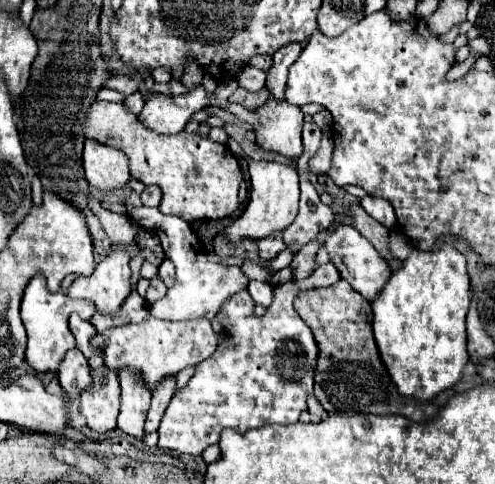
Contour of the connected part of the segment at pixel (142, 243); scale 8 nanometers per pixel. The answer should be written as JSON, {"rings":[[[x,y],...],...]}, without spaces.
{"rings":[[[139,229],[139,233],[137,233],[137,245],[139,245],[141,253],[143,253],[143,259],[149,261],[151,265],[159,267],[161,261],[165,259],[163,249],[161,249],[161,243],[157,241],[155,233],[145,231],[145,229]]]}

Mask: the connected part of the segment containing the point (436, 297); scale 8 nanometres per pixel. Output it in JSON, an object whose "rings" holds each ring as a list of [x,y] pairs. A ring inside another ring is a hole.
{"rings":[[[443,245],[439,251],[411,251],[409,259],[399,271],[393,271],[391,279],[371,303],[373,307],[373,331],[381,353],[381,361],[387,367],[397,391],[403,397],[413,397],[421,403],[431,401],[441,391],[453,387],[469,361],[467,353],[467,333],[465,317],[471,303],[469,275],[465,271],[465,255],[461,255],[453,245]]]}

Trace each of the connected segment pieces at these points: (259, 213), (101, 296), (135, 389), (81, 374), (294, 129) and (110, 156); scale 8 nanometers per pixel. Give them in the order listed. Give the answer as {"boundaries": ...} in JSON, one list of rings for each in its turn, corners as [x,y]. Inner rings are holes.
{"boundaries":[[[[229,138],[227,143],[229,151],[238,158],[248,162],[248,172],[251,175],[251,199],[245,207],[245,211],[231,221],[223,233],[231,245],[243,239],[265,239],[277,231],[287,229],[295,217],[297,217],[297,205],[299,205],[299,175],[297,169],[283,163],[267,163],[267,161],[253,161],[246,156],[240,145]]],[[[113,245],[111,253],[101,257],[93,275],[77,277],[67,289],[73,299],[87,299],[101,315],[115,315],[131,293],[129,253],[121,245]]],[[[119,373],[121,383],[121,411],[119,411],[119,429],[135,439],[143,439],[143,423],[151,403],[151,391],[141,385],[137,373]]],[[[71,349],[65,355],[57,377],[67,399],[77,399],[85,389],[89,389],[89,385],[93,385],[87,359],[79,349]]],[[[273,97],[263,105],[259,107],[257,111],[245,111],[243,107],[235,107],[231,105],[229,107],[231,113],[235,113],[241,121],[249,123],[255,131],[255,143],[257,147],[261,147],[263,151],[273,151],[273,153],[279,153],[287,159],[293,159],[297,161],[303,153],[303,143],[301,143],[301,125],[303,125],[303,113],[299,107],[287,103],[287,101],[275,101]]],[[[85,141],[83,169],[89,185],[101,191],[113,191],[131,179],[127,157],[113,147],[105,147],[97,141]]]]}

